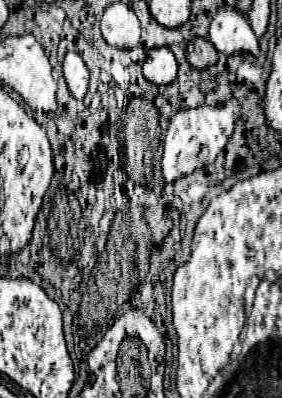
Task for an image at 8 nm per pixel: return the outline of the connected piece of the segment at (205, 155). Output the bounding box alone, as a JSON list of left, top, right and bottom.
[161,99,241,183]

